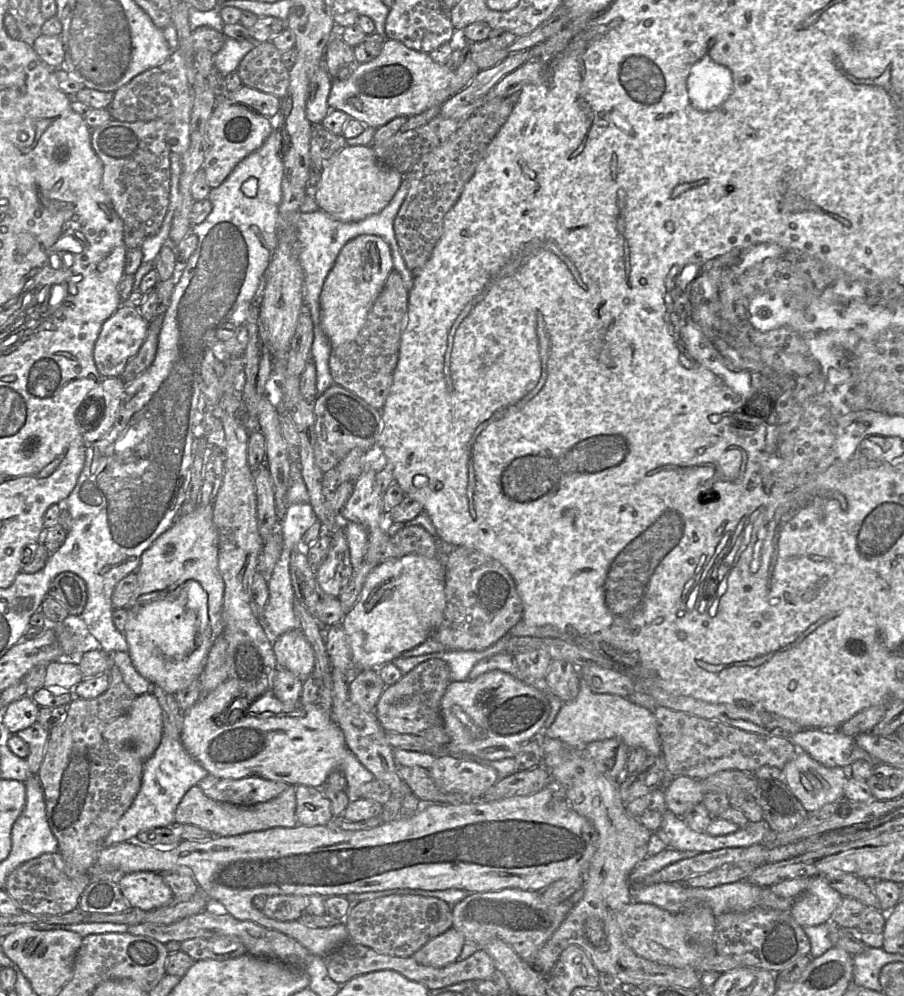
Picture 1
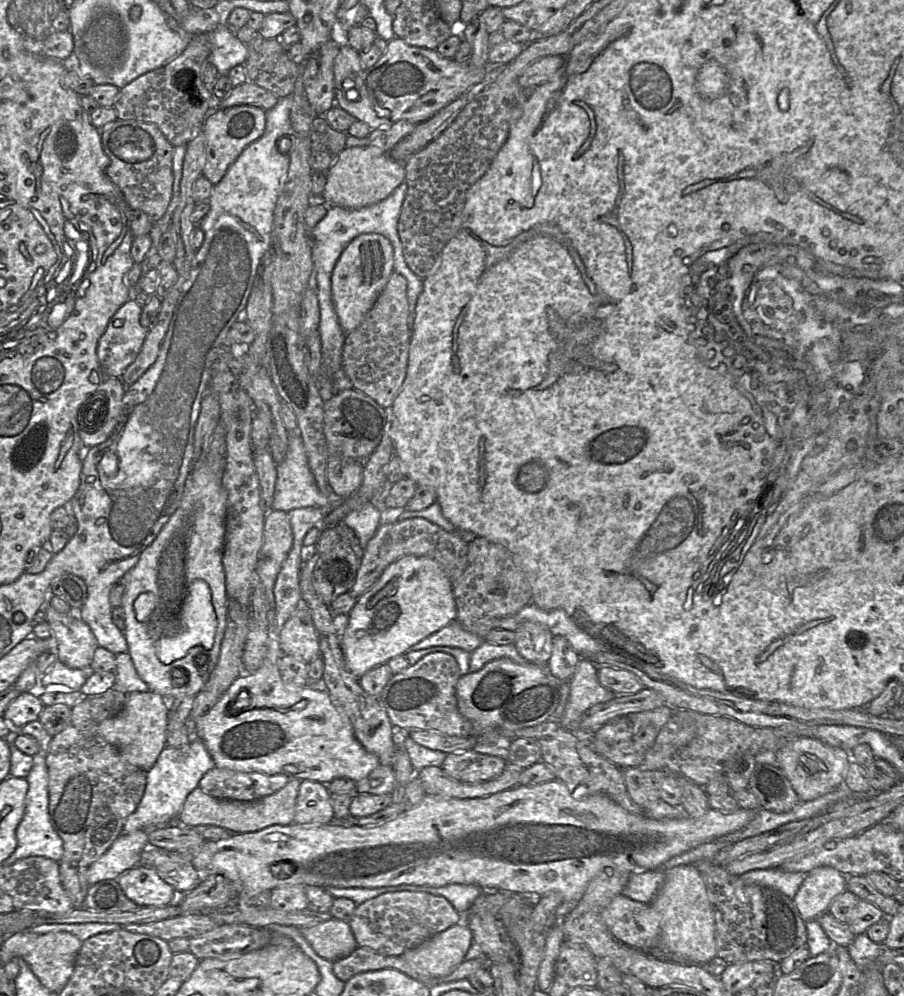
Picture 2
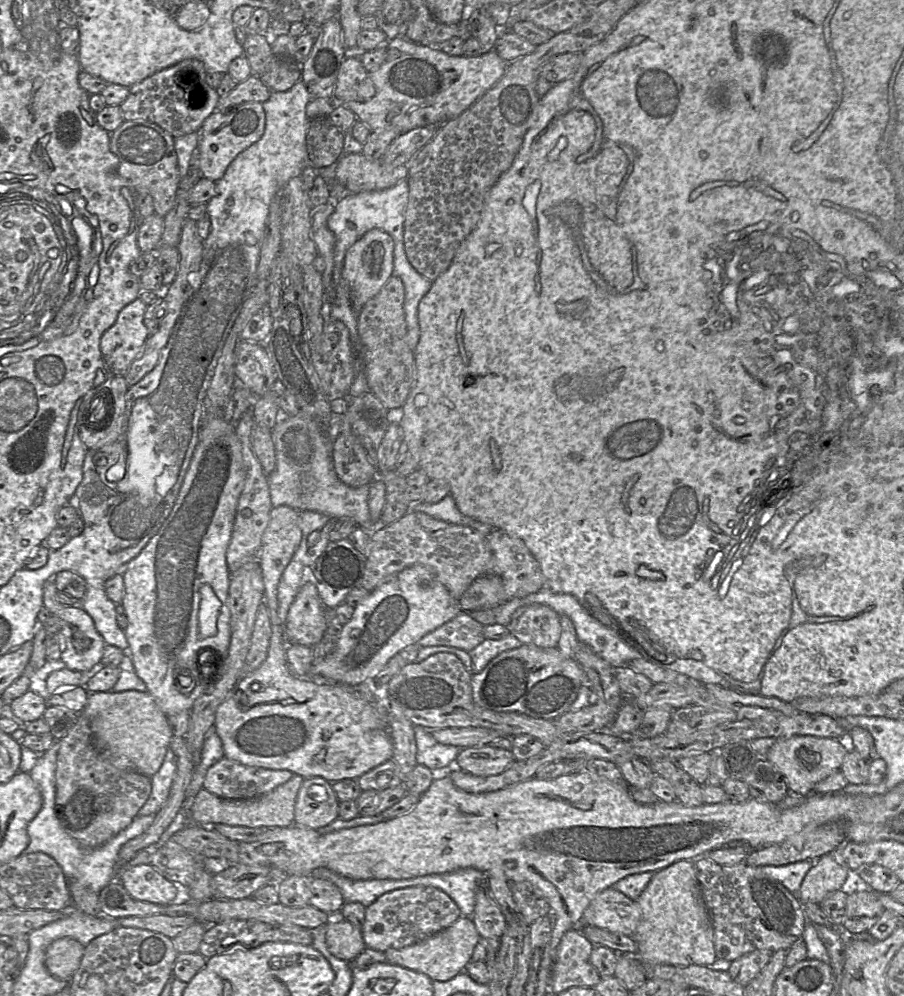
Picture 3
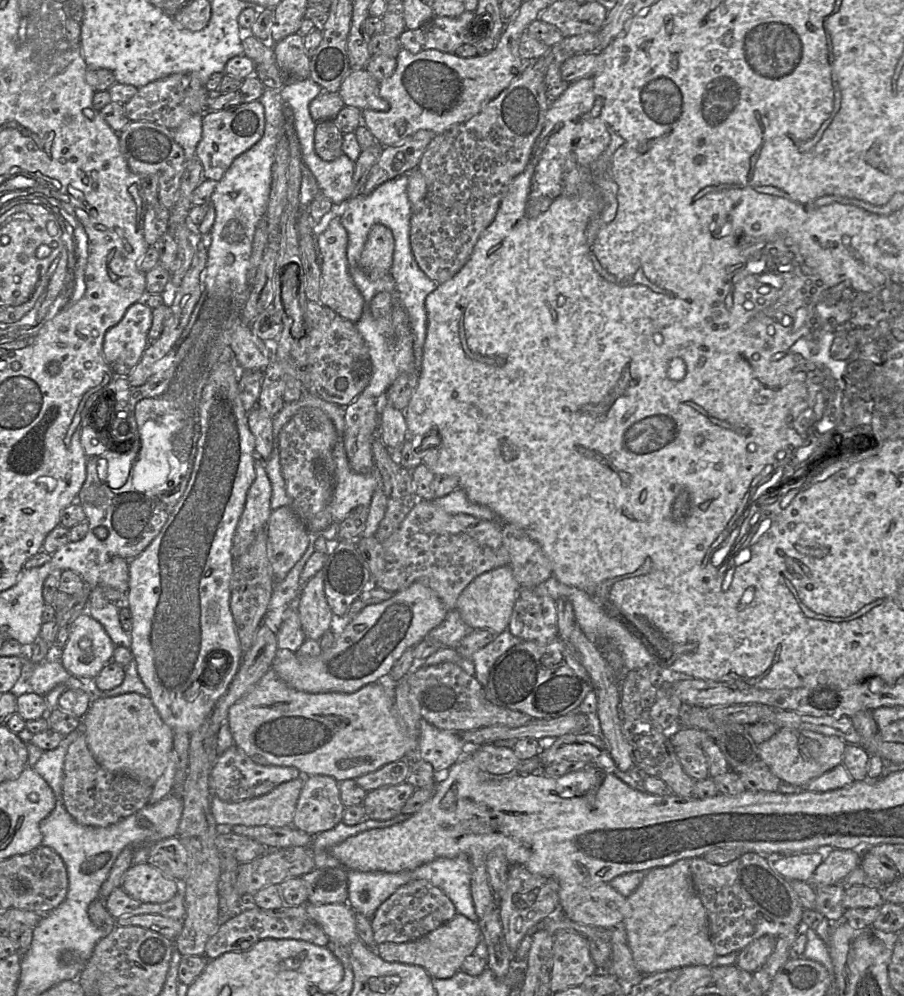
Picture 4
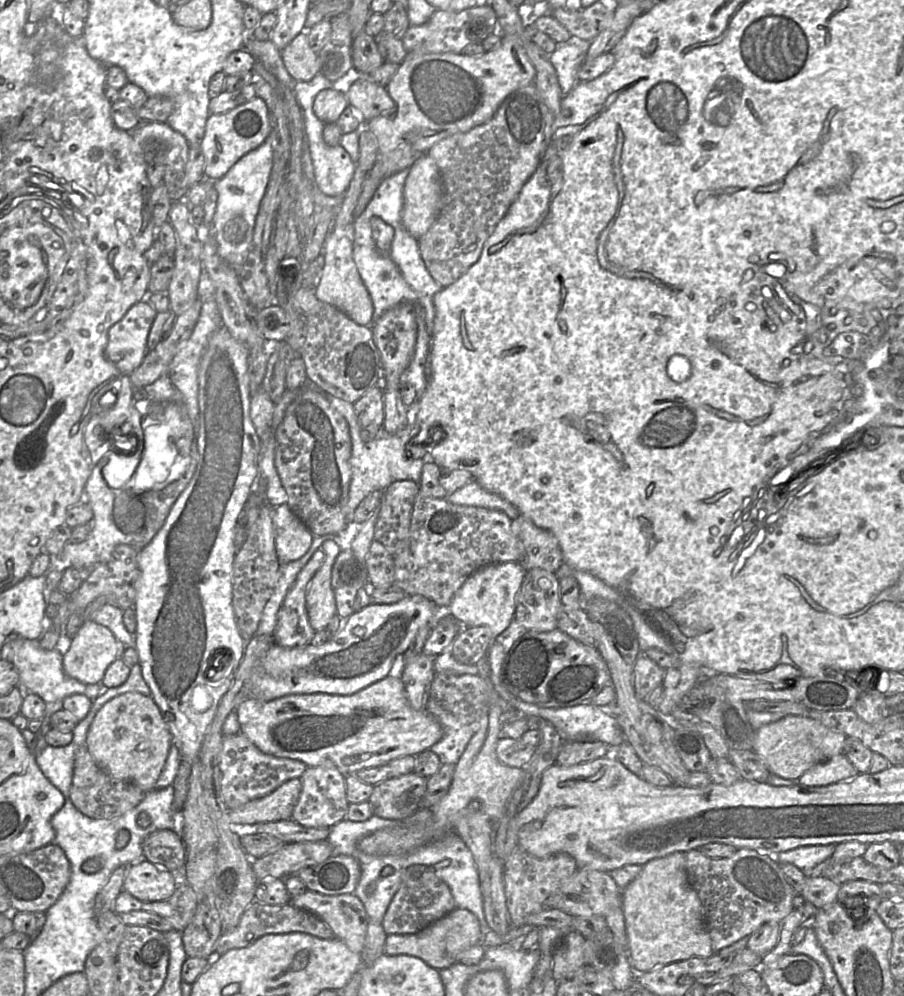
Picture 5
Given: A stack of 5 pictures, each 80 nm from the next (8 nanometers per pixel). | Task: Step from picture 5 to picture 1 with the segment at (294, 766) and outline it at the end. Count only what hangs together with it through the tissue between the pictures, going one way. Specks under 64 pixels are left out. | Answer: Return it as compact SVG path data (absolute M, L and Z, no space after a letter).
M210 774L197 785L212 800L244 806L267 802L283 793L290 786L285 782L268 780L258 776L223 779Z

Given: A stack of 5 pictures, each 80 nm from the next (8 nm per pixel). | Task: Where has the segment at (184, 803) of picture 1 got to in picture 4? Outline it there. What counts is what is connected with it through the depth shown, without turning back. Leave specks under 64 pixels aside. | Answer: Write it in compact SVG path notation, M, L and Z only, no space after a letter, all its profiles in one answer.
M304 776L281 783L270 792L238 802L225 802L218 797L211 798L211 812L217 825L231 828L236 825L282 827L292 824Z

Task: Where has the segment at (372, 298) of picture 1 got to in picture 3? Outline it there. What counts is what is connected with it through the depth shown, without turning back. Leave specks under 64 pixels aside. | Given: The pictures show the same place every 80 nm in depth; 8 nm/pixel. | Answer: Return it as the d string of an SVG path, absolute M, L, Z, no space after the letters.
M372 229L358 239L346 252L342 269L342 279L348 285L351 303L360 311L367 302L379 293L393 275L393 238L381 229Z

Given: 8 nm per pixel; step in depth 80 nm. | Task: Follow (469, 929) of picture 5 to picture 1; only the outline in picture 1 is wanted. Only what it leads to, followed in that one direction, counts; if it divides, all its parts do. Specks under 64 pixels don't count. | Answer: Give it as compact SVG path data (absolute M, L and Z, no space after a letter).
M451 927L429 940L411 956L420 964L443 967L458 960L465 942L463 934Z

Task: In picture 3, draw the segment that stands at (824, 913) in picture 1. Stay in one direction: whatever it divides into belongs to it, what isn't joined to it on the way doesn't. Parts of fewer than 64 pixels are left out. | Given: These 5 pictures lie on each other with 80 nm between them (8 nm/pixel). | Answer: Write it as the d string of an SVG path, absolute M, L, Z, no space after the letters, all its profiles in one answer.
M828 853L818 859L806 874L798 899L801 903L819 904L828 893L848 888L854 874L846 866L840 865L832 853Z

